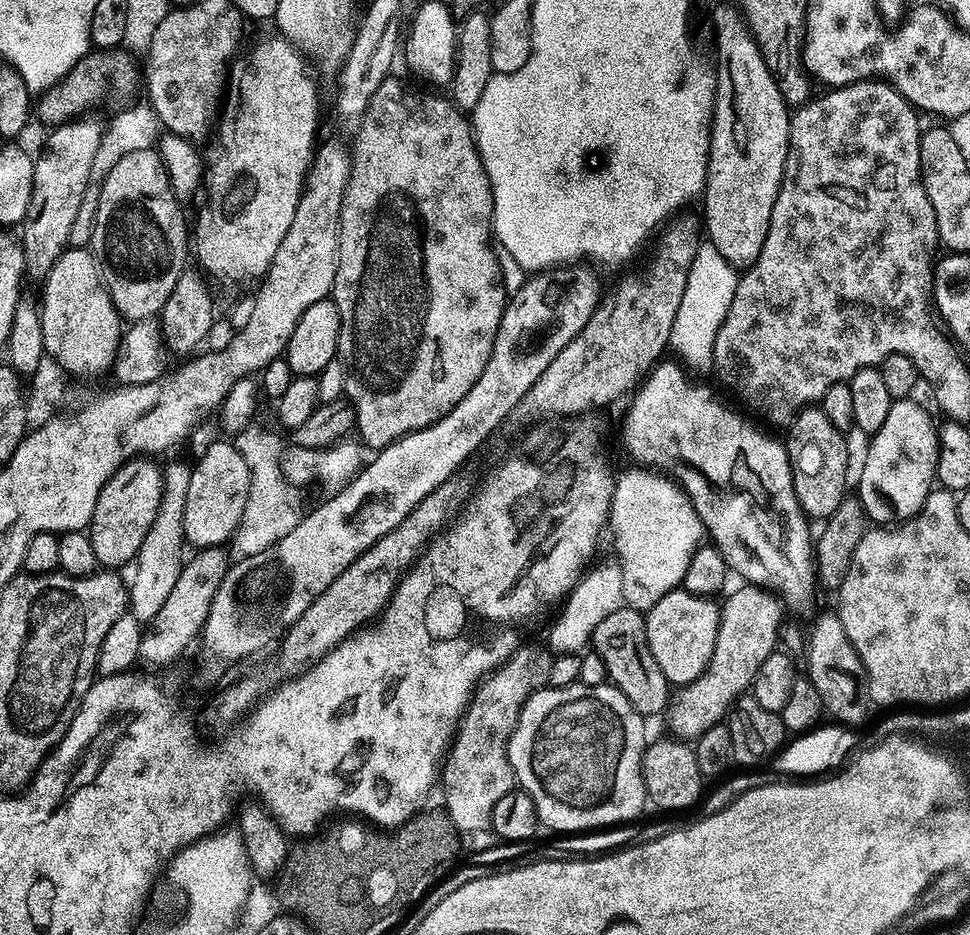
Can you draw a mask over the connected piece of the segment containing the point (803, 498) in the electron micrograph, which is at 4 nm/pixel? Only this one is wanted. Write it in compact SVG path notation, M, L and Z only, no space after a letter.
M809 406L800 412L787 429L788 461L792 467L794 494L804 515L813 521L824 522L836 510L846 495L848 484L848 444L845 433L832 425L819 407Z

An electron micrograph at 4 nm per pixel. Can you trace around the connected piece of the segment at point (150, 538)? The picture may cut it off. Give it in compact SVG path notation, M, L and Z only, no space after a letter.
M186 463L172 464L169 468L165 467L162 472L163 487L160 489L160 512L154 518L154 526L150 526L150 530L146 534L146 542L142 542L140 554L138 557L138 565L140 569L136 572L132 584L128 588L128 603L130 611L141 622L150 622L158 614L158 610L162 610L162 605L166 603L166 598L170 595L170 589L174 586L174 582L178 582L178 574L182 563L182 555L180 551L186 548L184 538L184 511L186 510L186 486L190 486L191 467Z

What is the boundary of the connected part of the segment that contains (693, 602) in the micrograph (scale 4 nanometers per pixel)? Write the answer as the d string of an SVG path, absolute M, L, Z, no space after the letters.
M683 590L667 592L654 606L648 609L644 617L646 626L646 638L650 642L650 654L654 654L654 662L666 674L669 685L683 686L694 682L706 670L710 658L714 654L714 642L718 638L718 626L720 625L721 605L715 599L707 596L695 596Z

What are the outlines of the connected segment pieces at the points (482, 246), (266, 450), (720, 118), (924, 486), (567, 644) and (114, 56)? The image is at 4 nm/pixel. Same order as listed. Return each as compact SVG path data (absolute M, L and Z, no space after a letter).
M389 78L380 83L378 90L374 90L374 96L370 98L358 123L360 129L357 130L356 137L350 140L352 165L349 166L348 185L342 198L340 253L330 298L338 306L340 329L336 355L346 374L344 396L356 411L355 431L360 432L359 439L365 445L368 443L372 450L379 450L390 446L401 436L438 422L446 414L450 414L450 410L454 410L454 406L462 402L462 398L466 398L470 386L474 386L474 382L482 378L482 370L486 370L486 362L490 362L490 350L502 322L506 292L504 296L500 260L496 257L497 249L492 241L492 187L480 151L476 148L476 137L469 117L465 113L463 116L450 101L443 100L432 92L415 92L412 88L403 88L395 78Z
M250 426L239 433L235 439L236 449L246 459L247 470L250 472L250 487L246 496L242 518L236 527L235 534L228 543L229 559L236 563L243 558L252 558L260 554L276 541L290 534L304 513L304 506L294 500L297 487L288 483L281 472L280 455L284 449L278 435L262 428Z
M720 4L712 12L716 30L716 103L712 141L702 193L702 224L707 239L738 270L746 270L762 254L770 230L770 214L778 198L788 157L790 106L778 90L739 7Z
M912 398L892 401L886 422L867 441L868 453L865 454L864 465L860 468L858 497L867 519L876 526L892 526L908 520L911 516L917 516L937 483L936 463L940 453L938 424L937 421L932 421L931 414L922 405L915 404L914 401Z
M615 563L589 567L568 595L559 609L558 615L551 621L552 629L548 632L547 647L556 654L580 654L589 647L594 630L602 618L614 614L624 604L622 594L622 574Z
M123 47L107 50L92 50L65 74L62 79L43 93L38 100L38 112L44 115L48 126L69 123L88 114L99 104L120 104L136 96L136 87L141 87L142 72L136 69L136 60Z

